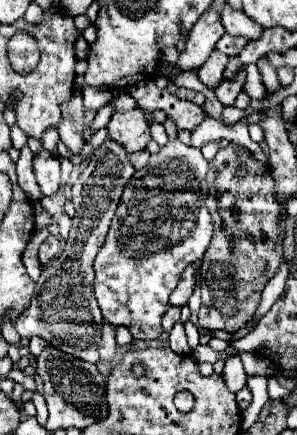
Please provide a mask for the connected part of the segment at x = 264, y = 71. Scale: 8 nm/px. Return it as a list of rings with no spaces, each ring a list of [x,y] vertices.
[[[263,56],[263,58],[259,58],[259,60],[257,60],[257,68],[259,68],[259,74],[261,74],[263,84],[267,86],[267,90],[269,90],[271,94],[273,94],[273,92],[277,92],[281,86],[279,86],[277,72],[275,72],[275,68],[271,66],[271,62]]]

